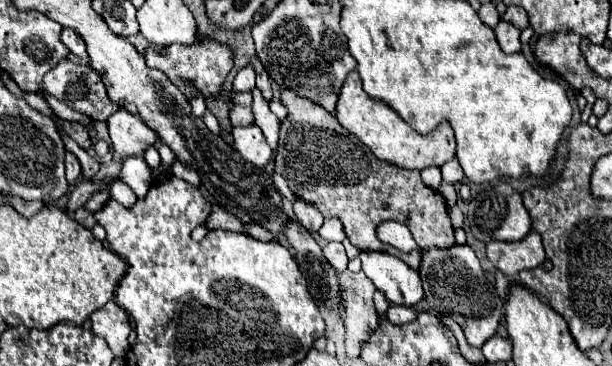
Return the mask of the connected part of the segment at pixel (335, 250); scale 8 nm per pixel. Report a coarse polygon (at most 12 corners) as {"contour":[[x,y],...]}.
{"contour":[[327,243],[325,259],[337,269],[347,269],[343,243]]}

